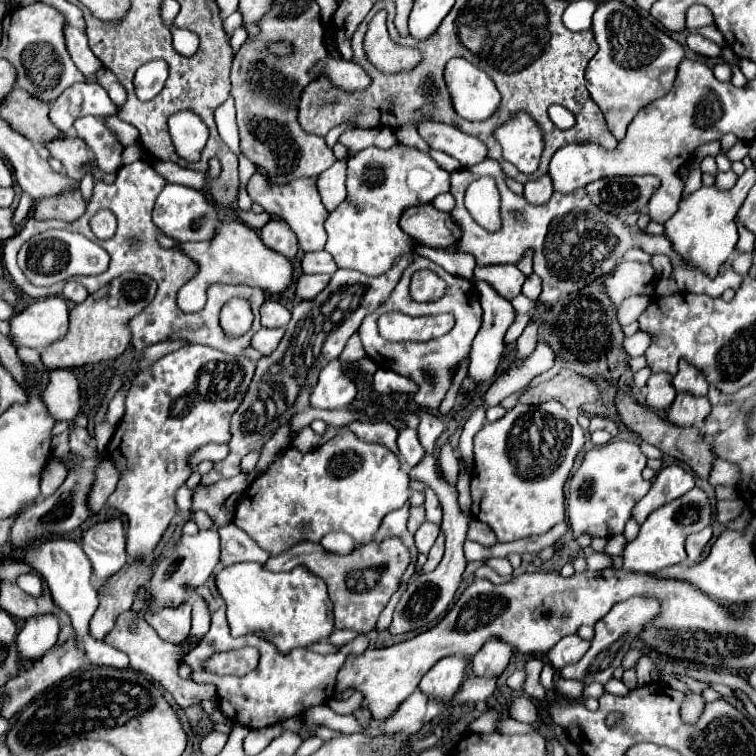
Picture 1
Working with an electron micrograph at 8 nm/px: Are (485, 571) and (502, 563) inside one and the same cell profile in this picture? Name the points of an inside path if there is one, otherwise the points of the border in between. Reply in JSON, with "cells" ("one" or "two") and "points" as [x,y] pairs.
{"cells":"two","points":[[485,562],[488,566],[490,566],[490,568],[492,568],[492,570],[494,570],[494,572],[497,572],[500,576],[513,576]]}

